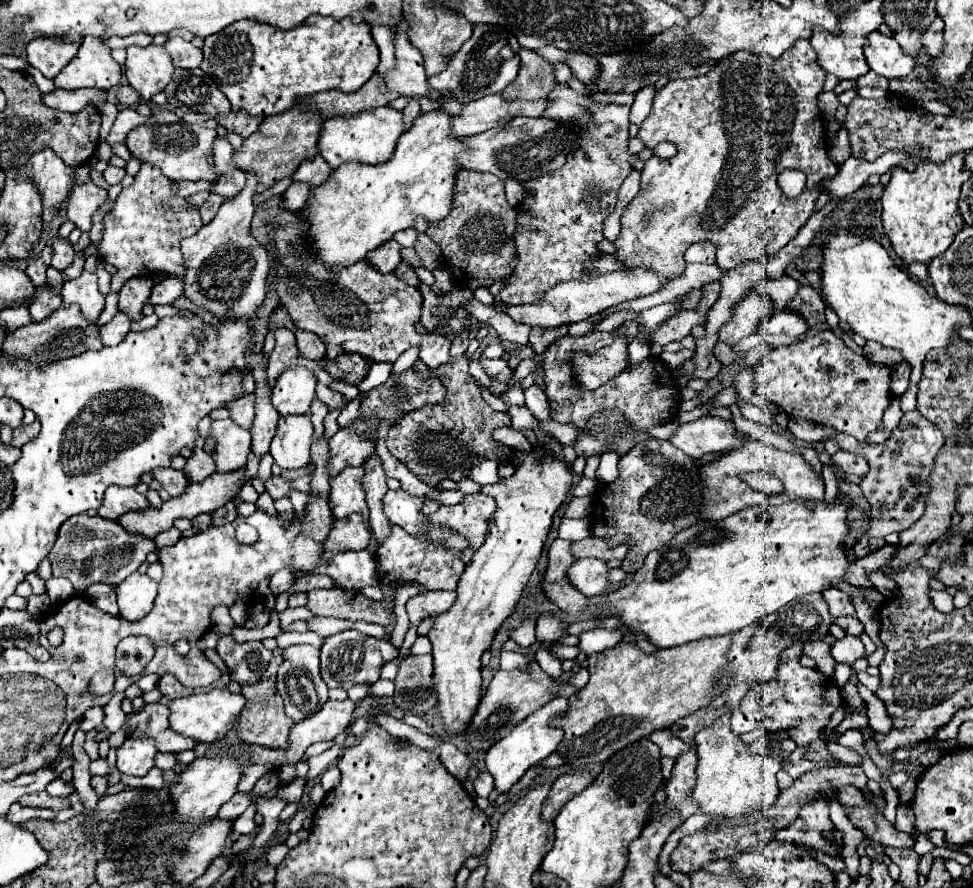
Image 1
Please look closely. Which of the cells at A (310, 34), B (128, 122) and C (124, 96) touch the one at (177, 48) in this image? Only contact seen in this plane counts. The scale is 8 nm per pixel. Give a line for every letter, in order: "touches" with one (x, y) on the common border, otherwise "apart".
A: touches (202, 58)
B: apart
C: apart

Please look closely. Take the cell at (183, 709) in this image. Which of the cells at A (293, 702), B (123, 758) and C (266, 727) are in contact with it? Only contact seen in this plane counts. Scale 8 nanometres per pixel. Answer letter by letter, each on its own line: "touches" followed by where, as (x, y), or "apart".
A: apart
B: apart
C: touches (243, 708)

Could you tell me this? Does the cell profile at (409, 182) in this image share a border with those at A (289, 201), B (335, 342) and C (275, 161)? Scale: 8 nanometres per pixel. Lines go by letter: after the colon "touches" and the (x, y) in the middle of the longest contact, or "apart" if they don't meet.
A: touches (306, 199)
B: touches (319, 257)
C: apart

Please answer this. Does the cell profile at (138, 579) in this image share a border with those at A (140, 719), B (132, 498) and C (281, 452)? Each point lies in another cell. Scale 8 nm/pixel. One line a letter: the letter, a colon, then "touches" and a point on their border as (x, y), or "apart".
A: apart
B: apart
C: apart

